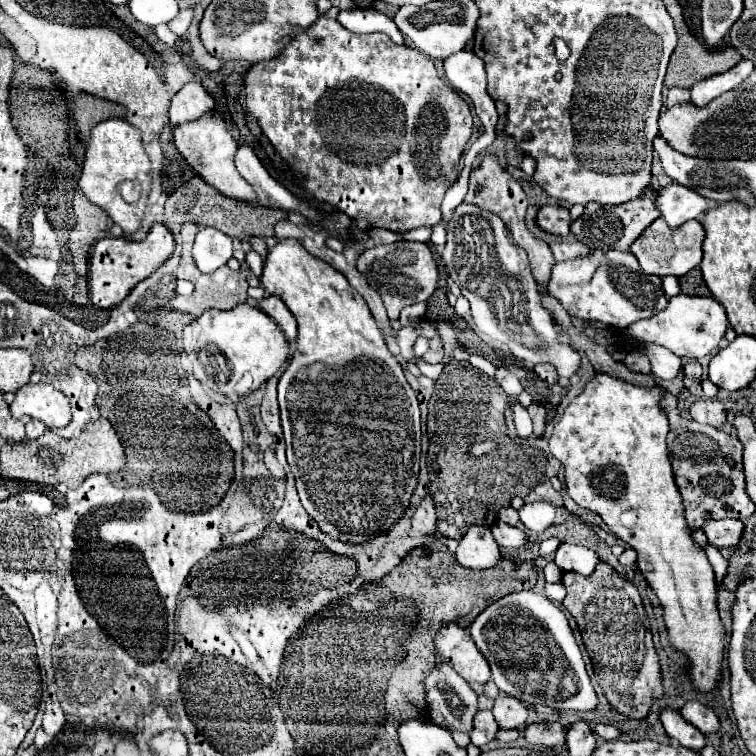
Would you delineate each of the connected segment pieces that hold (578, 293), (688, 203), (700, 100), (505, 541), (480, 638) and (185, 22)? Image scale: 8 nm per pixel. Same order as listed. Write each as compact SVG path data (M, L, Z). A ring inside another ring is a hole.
M593 250L587 258L557 262L551 270L549 290L573 318L593 320L617 330L625 330L641 318L655 316L669 302L659 276L647 276L633 254L615 250Z
M675 182L659 188L655 194L655 206L671 228L677 228L691 218L699 218L709 208L703 196Z
M741 60L731 70L721 72L721 74L713 74L713 76L697 82L691 88L691 102L697 106L709 104L713 98L721 96L723 92L737 88L753 70L755 70L755 66L751 60Z
M495 522L495 524L493 524L493 538L495 538L495 542L497 542L499 546L509 548L509 550L521 548L521 546L527 544L527 536L525 536L519 528L507 526L507 524L503 524L503 522Z
M507 594L493 606L485 608L471 624L471 638L479 652L487 658L497 688L529 704L543 704L557 710L591 712L599 706L597 692L585 670L585 662L577 642L573 640L571 626L563 610L557 610L551 600L541 594Z
M187 6L187 8L179 10L179 14L177 14L167 26L169 26L169 30L175 32L177 36L183 36L183 34L187 32L191 20L193 20L193 6Z

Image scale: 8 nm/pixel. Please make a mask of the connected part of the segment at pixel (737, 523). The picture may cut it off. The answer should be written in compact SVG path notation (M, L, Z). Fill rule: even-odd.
M723 518L723 520L711 520L703 526L703 532L711 546L715 548L737 548L739 540L743 536L743 522L735 518Z

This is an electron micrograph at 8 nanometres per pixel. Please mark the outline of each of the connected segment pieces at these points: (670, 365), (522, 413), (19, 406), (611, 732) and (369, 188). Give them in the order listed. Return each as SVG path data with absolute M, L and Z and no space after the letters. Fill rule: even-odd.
M645 344L641 346L641 352L649 358L651 362L651 372L659 380L673 380L677 372L681 370L681 358L671 354L667 348L657 346L657 344Z
M519 400L509 402L509 408L511 408L511 412L513 412L517 434L519 434L521 438L527 438L527 436L533 432L533 424L527 408L525 408L525 406L523 406Z
M25 384L15 392L11 404L11 414L15 418L33 416L41 420L47 428L63 428L71 422L69 398L55 386L31 386Z
M595 724L593 728L603 740L619 740L621 738L621 730L611 726L611 724Z
M319 16L315 24L311 24L305 32L295 36L273 60L263 60L251 66L251 70L245 76L245 96L247 96L247 108L249 112L259 120L259 126L263 134L269 138L269 142L275 146L275 150L283 156L283 160L295 160L295 164L289 162L295 174L299 174L299 180L303 180L305 188L317 198L339 212L347 214L357 228L369 230L369 228L387 228L391 232L405 232L421 226L435 226L441 222L441 200L447 192L447 188L457 180L457 164L459 156L471 136L473 120L467 102L461 98L461 94L453 88L449 88L439 76L433 66L433 60L425 54L421 54L417 48L409 48L403 44L395 44L387 34L351 34L347 32L337 20L331 20L327 16Z

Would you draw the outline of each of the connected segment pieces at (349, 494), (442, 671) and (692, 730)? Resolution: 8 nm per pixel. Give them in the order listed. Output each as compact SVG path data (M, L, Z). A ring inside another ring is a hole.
M283 238L283 240L277 240L275 246L271 246L267 250L267 258L265 258L263 274L261 274L261 284L263 284L263 288L269 290L269 294L279 296L287 304L287 308L293 312L293 316L297 318L297 330L299 330L297 348L293 352L289 368L285 370L285 374L279 380L279 406L281 406L283 436L285 436L285 442L287 442L287 462L289 462L293 474L295 474L301 504L305 506L309 516L321 526L321 530L327 532L329 536L339 538L343 542L353 542L353 544L355 542L367 542L369 538L387 532L405 514L405 510L409 506L409 498L411 498L415 486L417 486L419 456L421 456L421 424L419 424L419 404L417 404L415 392L409 386L409 382L405 380L401 364L387 350L383 334L377 328L363 296L329 262L323 262L321 258L307 252L301 240Z
M447 660L435 664L425 676L425 696L427 696L427 714L435 724L447 730L461 730L461 732L469 732L473 728L473 716L477 712L477 694Z
M665 708L659 714L659 720L667 732L667 736L675 738L681 746L701 750L705 746L705 734L699 732L693 724L689 724L679 710L675 708Z

